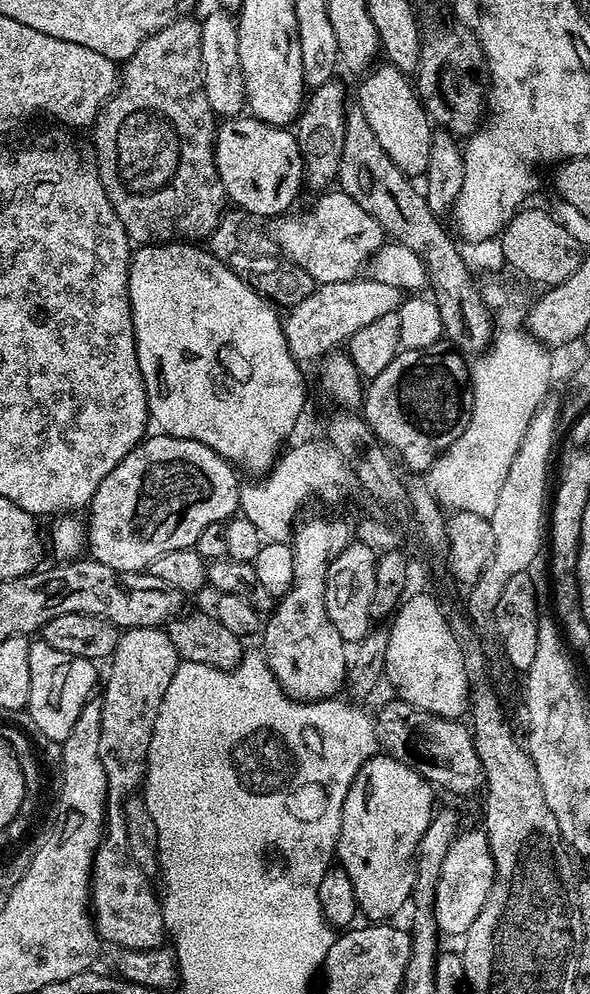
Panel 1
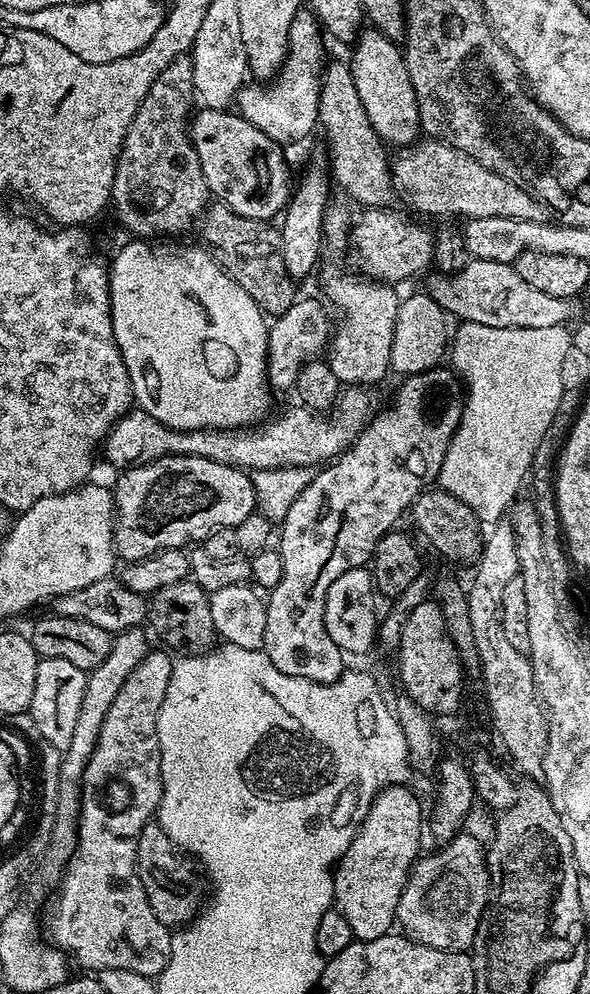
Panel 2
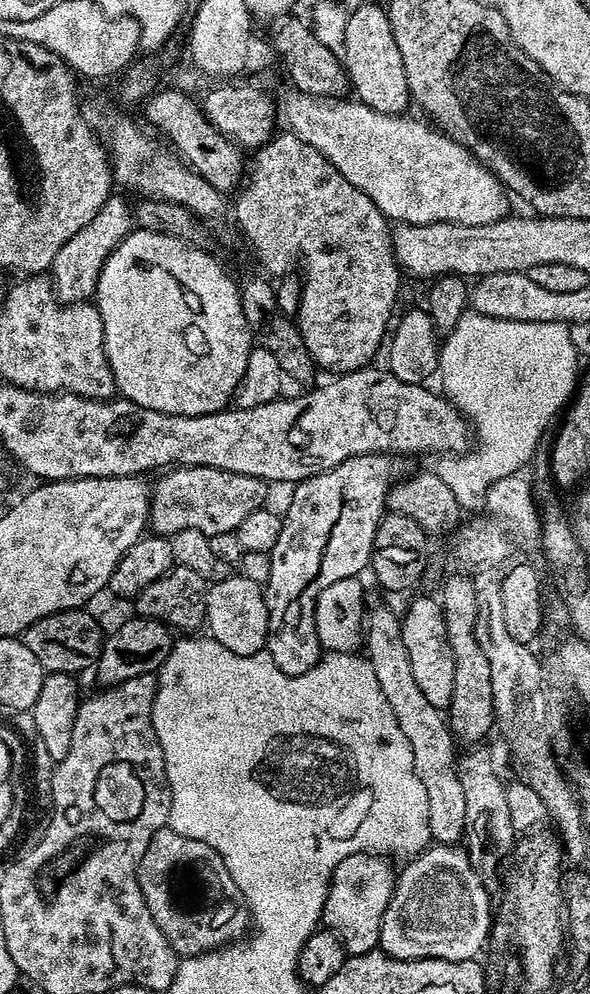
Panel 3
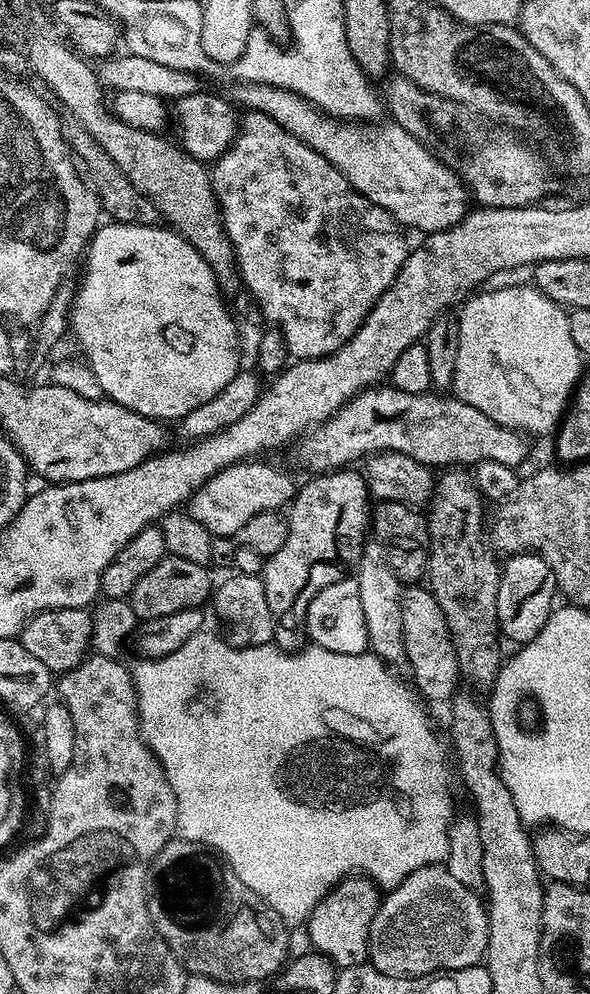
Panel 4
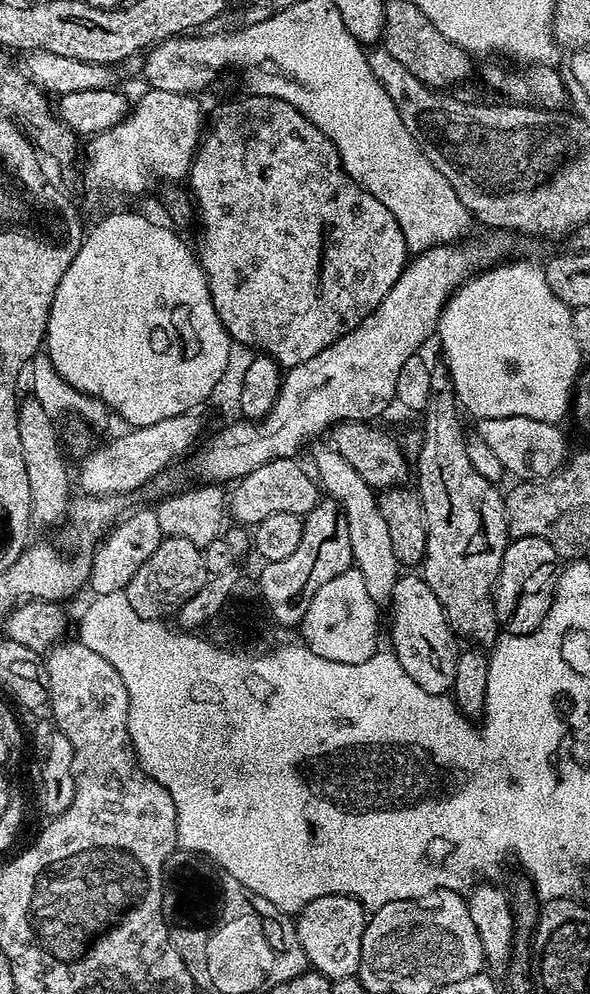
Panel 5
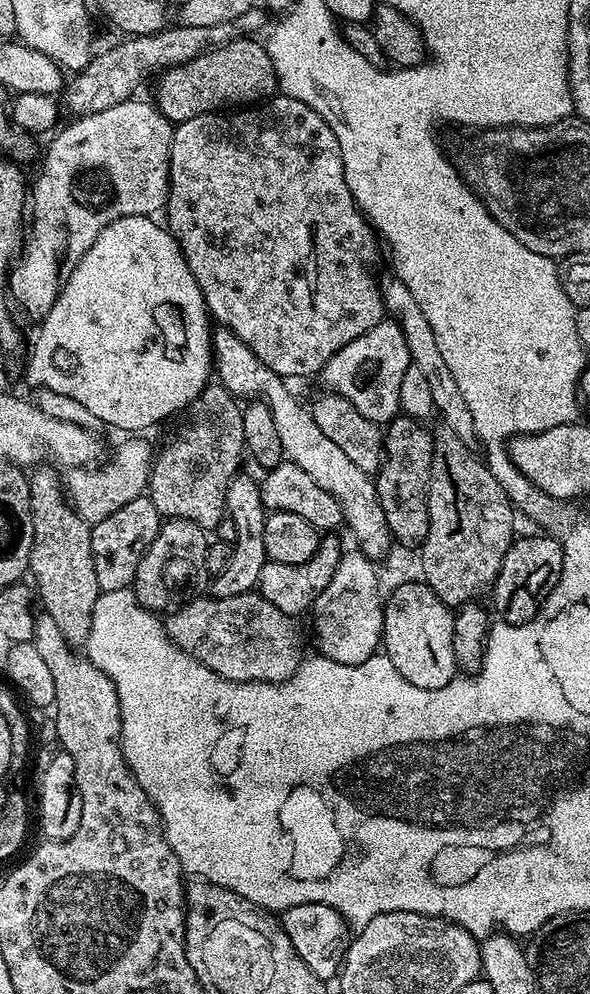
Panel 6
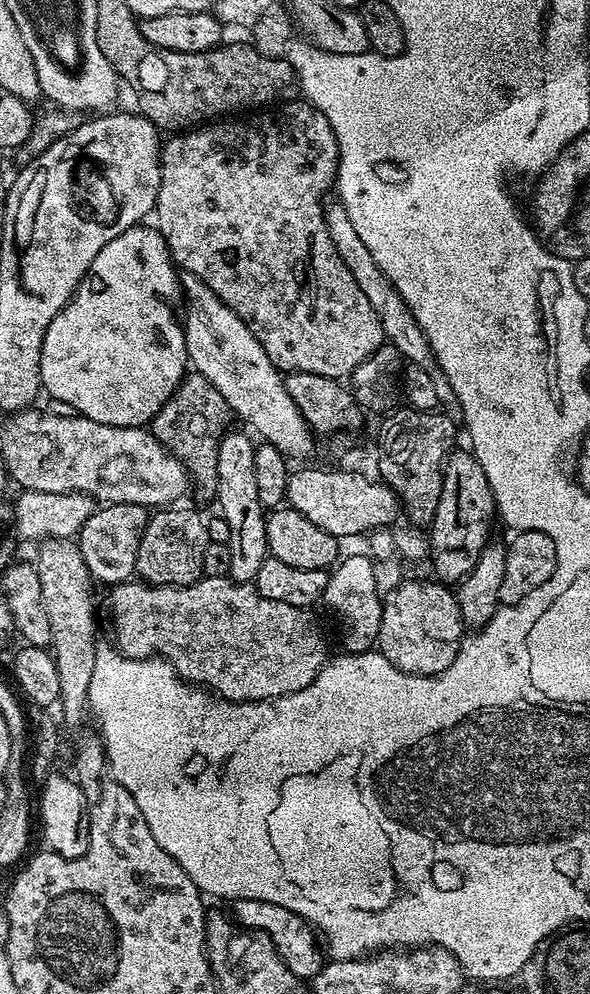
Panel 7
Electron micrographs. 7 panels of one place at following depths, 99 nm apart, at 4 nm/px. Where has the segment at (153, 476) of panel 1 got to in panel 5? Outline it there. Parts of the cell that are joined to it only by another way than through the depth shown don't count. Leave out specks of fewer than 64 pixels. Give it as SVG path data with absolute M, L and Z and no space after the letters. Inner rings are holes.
M295 459L266 462L258 470L250 470L242 479L235 481L233 492L230 492L230 516L233 521L244 526L255 526L262 518L270 514L298 514L305 517L322 499L321 489L311 475L307 476L296 465Z

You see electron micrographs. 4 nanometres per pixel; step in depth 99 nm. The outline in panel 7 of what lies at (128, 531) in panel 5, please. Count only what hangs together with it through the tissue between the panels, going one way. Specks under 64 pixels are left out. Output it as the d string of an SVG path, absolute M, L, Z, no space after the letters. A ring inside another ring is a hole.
M122 502L97 507L90 518L86 518L86 526L82 526L78 545L93 581L101 580L107 586L115 586L131 581L136 576L138 542L142 542L149 515L149 509L140 504Z

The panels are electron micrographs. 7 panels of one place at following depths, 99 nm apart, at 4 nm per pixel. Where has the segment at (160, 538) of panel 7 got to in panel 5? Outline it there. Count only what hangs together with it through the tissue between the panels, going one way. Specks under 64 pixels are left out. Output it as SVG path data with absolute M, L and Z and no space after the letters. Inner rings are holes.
M165 536L164 541L146 558L146 562L130 578L127 586L128 601L130 607L136 613L142 614L142 618L150 618L161 622L167 621L167 616L175 617L198 590L204 588L204 584L210 579L206 570L204 553L194 542L186 542L186 538L174 538Z

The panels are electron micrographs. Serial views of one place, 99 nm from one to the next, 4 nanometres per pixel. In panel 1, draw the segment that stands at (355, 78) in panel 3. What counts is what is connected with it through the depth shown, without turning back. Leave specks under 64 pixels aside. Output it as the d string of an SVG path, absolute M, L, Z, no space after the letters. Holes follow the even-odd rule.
M387 62L377 63L361 80L364 81L360 84L358 106L362 114L366 114L366 122L370 122L370 130L374 130L382 150L390 154L390 162L394 162L394 166L409 178L423 177L430 166L434 124L416 95L413 81Z

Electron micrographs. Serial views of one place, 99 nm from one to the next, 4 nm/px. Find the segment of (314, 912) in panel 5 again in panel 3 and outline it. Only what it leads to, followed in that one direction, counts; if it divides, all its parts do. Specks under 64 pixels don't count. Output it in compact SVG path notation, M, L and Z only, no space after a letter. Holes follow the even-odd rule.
M355 852L350 854L350 858L342 858L342 862L338 862L332 871L322 924L339 938L348 956L377 951L382 914L386 914L386 906L390 906L390 898L396 893L398 872L387 863L389 861L383 856L373 856L371 852Z

